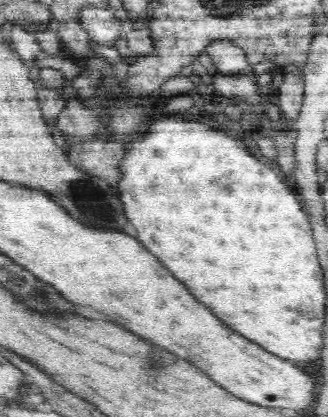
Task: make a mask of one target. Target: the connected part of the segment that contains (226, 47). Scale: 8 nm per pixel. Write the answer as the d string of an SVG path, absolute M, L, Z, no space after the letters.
M228 38L213 40L206 46L205 52L211 57L216 70L222 75L237 75L244 70L253 70L253 73L259 75L277 70L274 68L274 63L270 61L249 64L245 52Z

